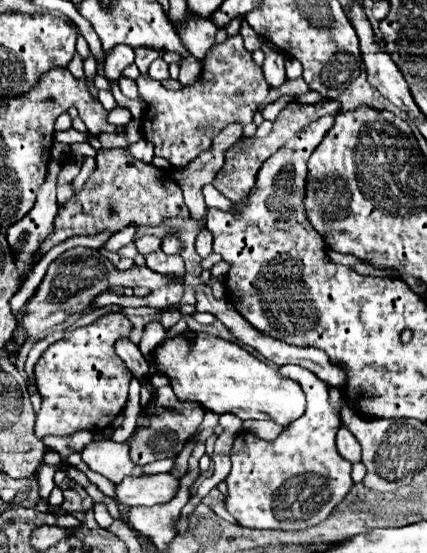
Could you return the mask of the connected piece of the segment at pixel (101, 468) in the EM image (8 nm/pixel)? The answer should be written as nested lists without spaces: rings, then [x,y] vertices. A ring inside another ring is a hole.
[[[101,441],[101,443],[89,443],[83,449],[83,461],[89,465],[91,471],[107,477],[111,483],[121,483],[125,477],[139,477],[149,475],[151,471],[171,471],[175,465],[173,459],[155,461],[149,465],[135,465],[129,459],[129,445],[127,442],[115,443],[115,441]]]

